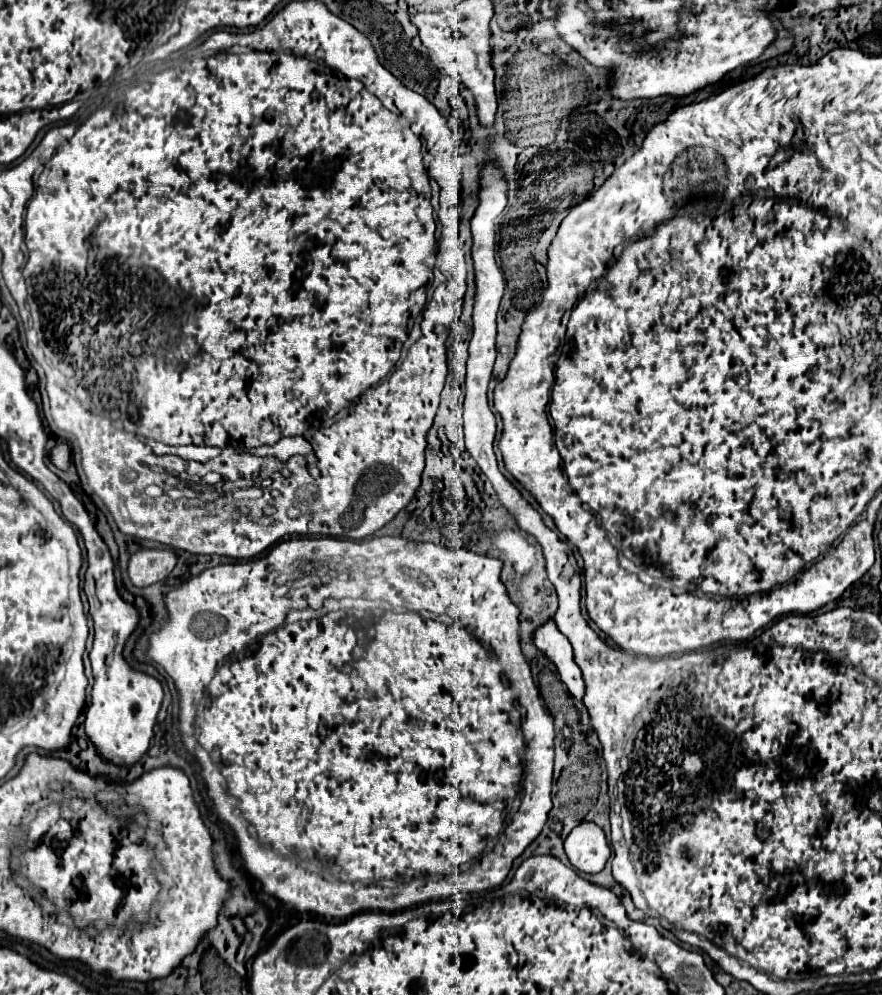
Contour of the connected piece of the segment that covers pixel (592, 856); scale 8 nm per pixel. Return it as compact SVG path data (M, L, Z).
M580 822L564 842L570 864L582 872L600 872L610 856L604 830L594 822Z

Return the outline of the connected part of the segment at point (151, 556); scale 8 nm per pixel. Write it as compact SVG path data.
M140 550L132 554L128 564L128 574L134 586L150 586L154 582L166 580L176 564L176 554L168 550Z

